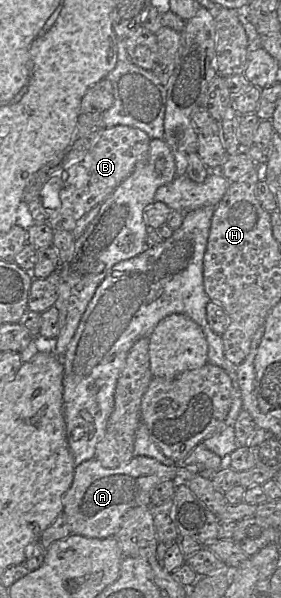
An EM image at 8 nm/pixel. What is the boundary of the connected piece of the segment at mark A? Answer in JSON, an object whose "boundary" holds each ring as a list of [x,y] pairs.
{"boundary":[[[134,456],[117,468],[106,468],[93,458],[75,468],[72,484],[62,498],[63,514],[71,534],[99,539],[113,537],[130,509],[151,505],[151,494],[156,485],[167,480],[189,482],[198,474],[196,467],[166,466],[148,456]]]}

